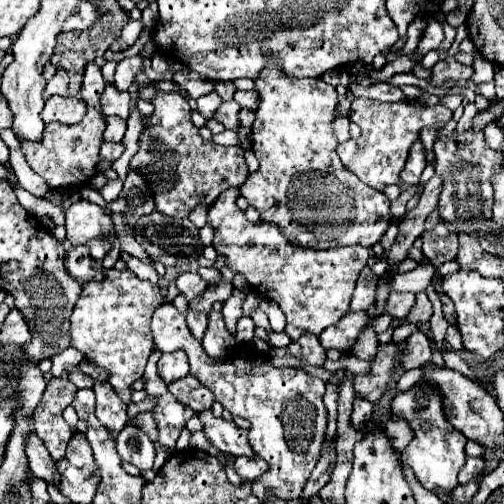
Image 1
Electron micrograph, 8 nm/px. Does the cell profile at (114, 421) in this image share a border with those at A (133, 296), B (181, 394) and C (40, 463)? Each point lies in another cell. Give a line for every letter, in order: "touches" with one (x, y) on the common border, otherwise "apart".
A: touches (116, 393)
B: apart
C: apart

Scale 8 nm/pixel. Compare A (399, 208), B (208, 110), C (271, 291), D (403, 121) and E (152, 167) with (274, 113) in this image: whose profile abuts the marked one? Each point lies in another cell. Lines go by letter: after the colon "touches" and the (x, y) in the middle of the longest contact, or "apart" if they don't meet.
A: touches (390, 211)
B: apart
C: touches (309, 247)
D: touches (353, 172)
E: touches (244, 182)

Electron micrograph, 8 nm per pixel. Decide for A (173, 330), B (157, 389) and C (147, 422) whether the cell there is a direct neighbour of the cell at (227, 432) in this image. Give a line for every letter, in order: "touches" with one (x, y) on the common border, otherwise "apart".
A: touches (249, 444)
B: apart
C: apart

